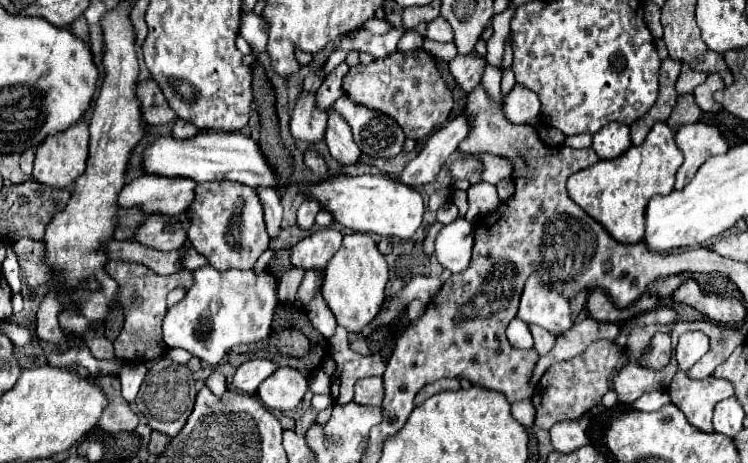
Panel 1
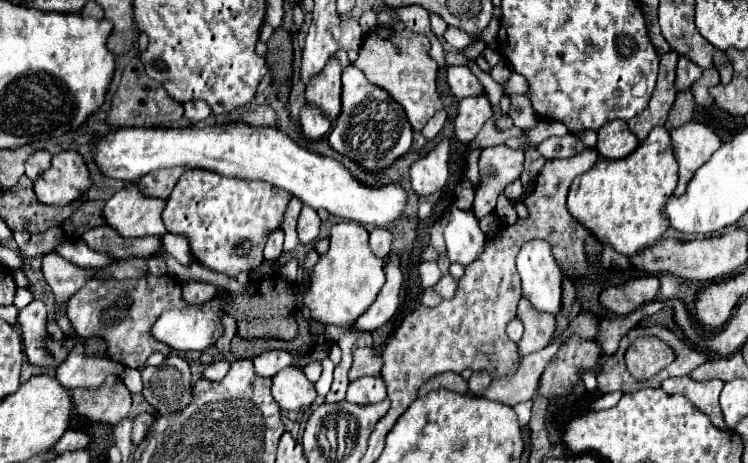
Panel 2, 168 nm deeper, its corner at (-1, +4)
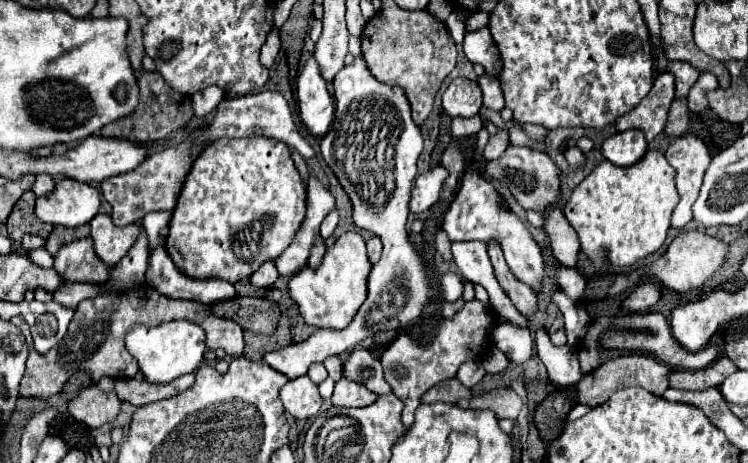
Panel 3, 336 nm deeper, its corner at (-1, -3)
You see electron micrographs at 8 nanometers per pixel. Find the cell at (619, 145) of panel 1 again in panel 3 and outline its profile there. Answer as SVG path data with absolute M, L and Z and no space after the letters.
M630 129L630 131L608 137L602 147L604 159L620 167L638 163L646 155L646 151L648 151L648 143L644 139L644 133L638 129Z

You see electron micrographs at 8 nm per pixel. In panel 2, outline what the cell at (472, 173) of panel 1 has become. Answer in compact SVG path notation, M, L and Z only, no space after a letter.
M508 146L484 148L478 158L480 164L480 180L482 186L474 198L474 216L480 218L484 214L494 212L498 194L506 188L506 184L520 178L524 166L524 152L510 150Z

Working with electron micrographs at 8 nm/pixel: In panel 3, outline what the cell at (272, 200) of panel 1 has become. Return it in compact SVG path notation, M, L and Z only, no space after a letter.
M268 261L268 263L264 263L264 265L250 277L250 283L252 283L252 287L256 287L256 289L272 289L274 283L276 283L276 279L278 279L276 265L274 265L274 261Z

